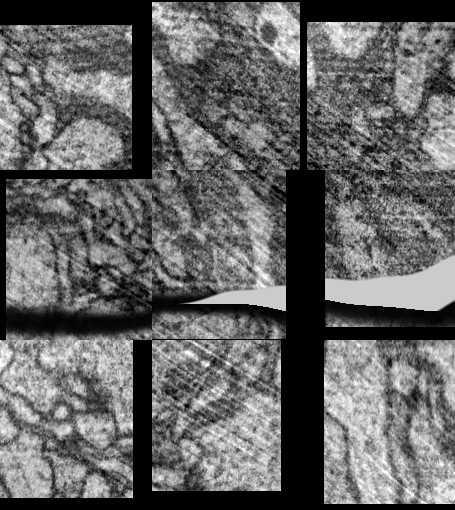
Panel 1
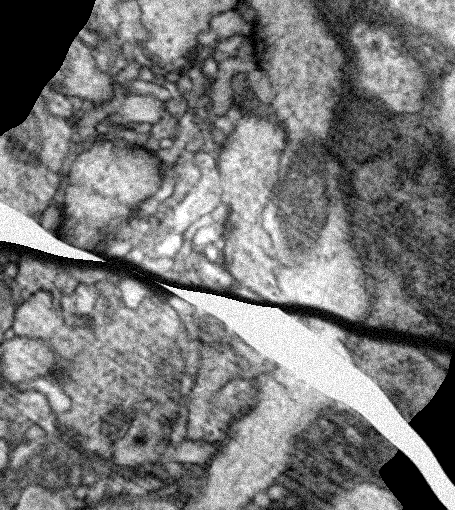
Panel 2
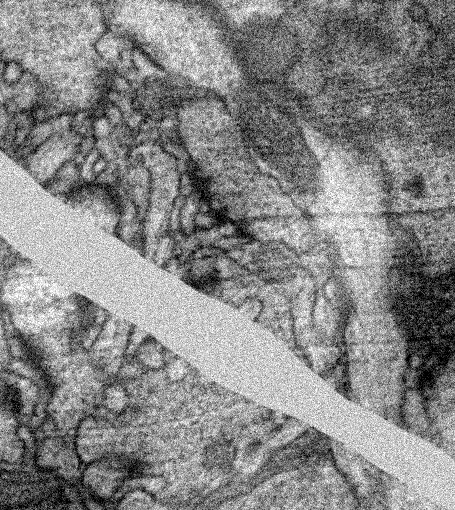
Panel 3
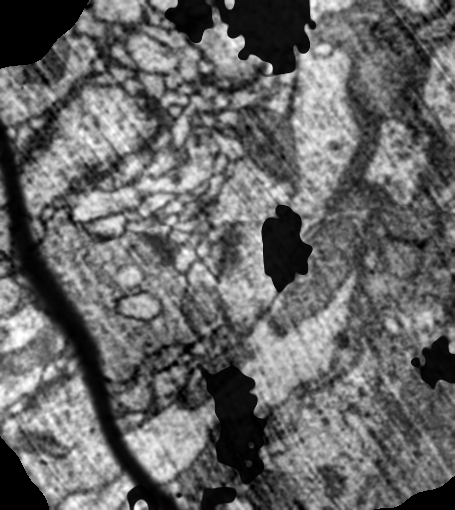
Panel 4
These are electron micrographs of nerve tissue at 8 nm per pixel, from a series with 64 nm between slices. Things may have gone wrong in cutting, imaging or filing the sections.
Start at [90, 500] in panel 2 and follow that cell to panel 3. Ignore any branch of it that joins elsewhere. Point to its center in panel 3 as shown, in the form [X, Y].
[248, 506]

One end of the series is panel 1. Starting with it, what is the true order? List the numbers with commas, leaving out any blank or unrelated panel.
1, 4, 3, 2

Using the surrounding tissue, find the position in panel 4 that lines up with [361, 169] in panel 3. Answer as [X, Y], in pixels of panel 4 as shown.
[340, 348]

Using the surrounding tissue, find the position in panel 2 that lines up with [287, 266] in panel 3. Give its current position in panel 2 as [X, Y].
[222, 342]

